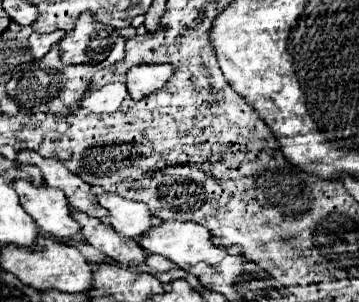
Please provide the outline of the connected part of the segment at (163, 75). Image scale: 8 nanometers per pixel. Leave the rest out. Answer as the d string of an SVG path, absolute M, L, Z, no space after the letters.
M138 64L138 66L132 66L126 72L128 94L134 100L140 100L140 98L152 94L154 90L162 88L172 74L174 74L172 64Z

